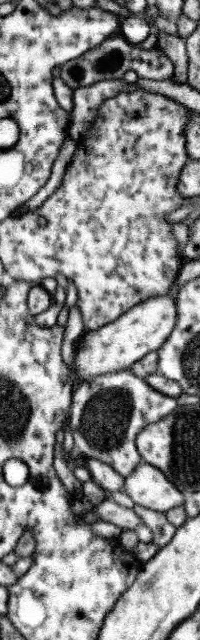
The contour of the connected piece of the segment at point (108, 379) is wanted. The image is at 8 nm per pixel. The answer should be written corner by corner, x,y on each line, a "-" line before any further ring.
128,370
99,375
98,378
85,379
75,383
68,409
67,429
72,436
72,447
75,447
75,450
87,459
97,459
109,464
124,478
142,462
134,445
135,435
139,434
139,430
143,426
163,418
175,409
175,406
177,406
175,398
167,397
167,395
150,389
145,381
134,377

